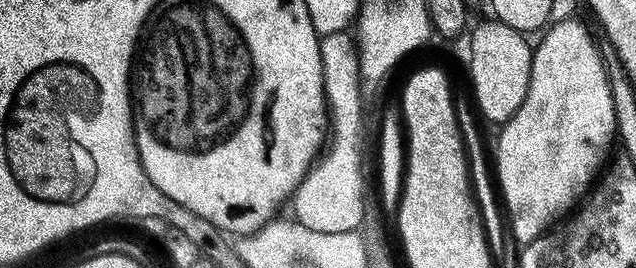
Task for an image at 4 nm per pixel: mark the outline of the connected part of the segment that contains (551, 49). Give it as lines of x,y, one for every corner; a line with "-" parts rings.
574,18
556,22
541,35
543,38
539,40
538,46
536,42
533,47
534,59
528,92
518,111
501,127
502,135
496,141
496,182
500,187
501,201
502,198
506,201
510,226
514,229
514,238
518,244
531,242
547,233
565,210
573,211
583,201
607,161
606,153
610,145
616,142
610,91
612,78
606,75
602,54
584,23

